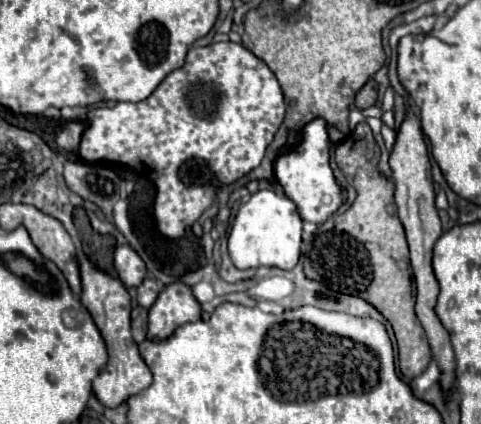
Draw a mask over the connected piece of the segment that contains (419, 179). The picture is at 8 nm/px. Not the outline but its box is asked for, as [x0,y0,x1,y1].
[388,107,456,393]

